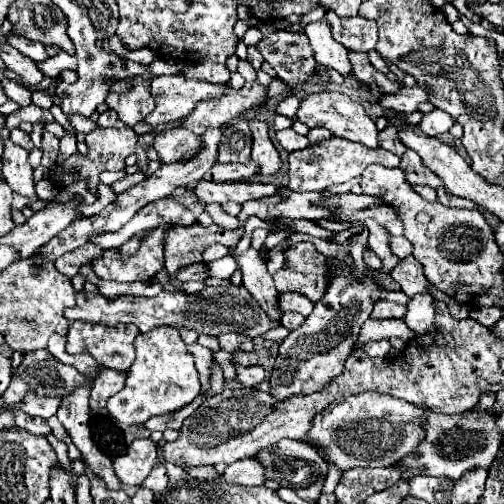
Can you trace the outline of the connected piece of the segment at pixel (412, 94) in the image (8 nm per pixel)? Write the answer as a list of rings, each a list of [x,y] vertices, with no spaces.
[[[401,87],[397,93],[383,93],[379,99],[379,105],[383,109],[391,109],[397,113],[413,113],[417,111],[417,105],[427,101],[427,91],[421,87]]]

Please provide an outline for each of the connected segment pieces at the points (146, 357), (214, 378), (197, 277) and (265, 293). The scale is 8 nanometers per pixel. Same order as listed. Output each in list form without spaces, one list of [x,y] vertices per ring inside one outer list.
[[[173,327],[153,329],[139,333],[133,341],[135,361],[127,371],[127,385],[123,391],[110,397],[106,408],[119,425],[142,426],[153,415],[173,413],[197,395],[201,395],[201,383],[193,365],[193,355],[187,351],[181,335]]]
[[[215,363],[213,371],[211,371],[211,389],[205,395],[213,397],[213,395],[219,395],[221,391],[223,391],[223,371],[221,371],[219,363]]]
[[[195,263],[195,265],[187,265],[185,269],[177,271],[177,281],[205,281],[207,273],[205,273],[205,265],[203,263]]]
[[[251,247],[247,253],[235,259],[239,269],[243,271],[243,287],[257,299],[257,303],[269,315],[269,319],[279,321],[281,319],[281,311],[277,309],[279,291],[273,285],[273,277],[267,273],[265,261],[261,259],[259,251]]]

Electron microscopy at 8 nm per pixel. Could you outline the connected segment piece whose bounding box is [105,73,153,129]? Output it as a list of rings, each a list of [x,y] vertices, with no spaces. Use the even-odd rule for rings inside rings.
[[[149,73],[137,75],[131,81],[131,91],[121,95],[109,93],[109,97],[105,97],[105,105],[111,107],[119,115],[119,119],[131,129],[153,111],[153,97],[149,93],[151,79],[153,75]]]

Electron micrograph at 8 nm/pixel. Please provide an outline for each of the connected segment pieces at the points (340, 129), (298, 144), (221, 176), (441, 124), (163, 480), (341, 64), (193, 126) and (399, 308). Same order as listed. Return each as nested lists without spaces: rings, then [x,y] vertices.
[[[349,78],[341,85],[332,85],[332,89],[328,88],[323,93],[315,93],[309,95],[301,101],[301,109],[297,113],[297,119],[301,123],[305,123],[307,127],[325,127],[329,129],[333,135],[349,139],[349,141],[357,141],[365,147],[379,147],[379,139],[377,139],[377,129],[375,123],[367,117],[367,113],[361,107],[361,97],[369,95],[368,92],[363,92],[357,88],[355,83]]]
[[[285,129],[285,131],[277,131],[277,139],[279,139],[279,143],[281,143],[281,147],[285,149],[285,151],[297,151],[297,149],[305,149],[307,145],[309,145],[309,141],[307,141],[307,137],[301,137],[301,135],[297,135],[293,129]]]
[[[247,161],[247,163],[215,163],[211,171],[205,175],[207,181],[217,181],[217,183],[233,183],[233,181],[247,181],[257,175],[257,163]]]
[[[433,109],[431,113],[423,115],[421,123],[419,123],[419,129],[427,135],[427,137],[437,137],[441,133],[447,133],[451,129],[455,121],[441,109]]]
[[[159,463],[159,465],[149,473],[149,477],[143,481],[143,487],[151,489],[151,491],[155,491],[155,493],[161,493],[161,491],[165,491],[167,483],[169,483],[167,471],[165,471],[165,467]]]
[[[317,21],[317,23],[307,25],[305,33],[311,39],[317,63],[339,71],[343,77],[347,77],[351,73],[351,63],[349,63],[347,55],[343,53],[343,47],[339,43],[333,43],[327,21]]]
[[[249,81],[241,91],[229,87],[227,93],[213,101],[201,101],[191,115],[187,115],[181,123],[185,129],[195,135],[205,133],[209,127],[223,127],[231,119],[251,113],[257,105],[267,99],[267,87],[259,81]]]
[[[377,301],[373,307],[373,319],[403,319],[407,307],[393,301]]]

